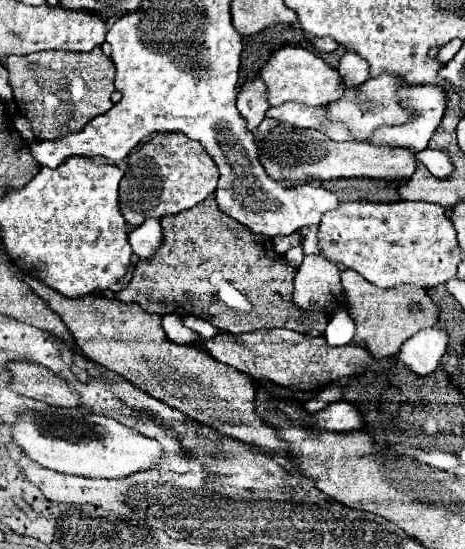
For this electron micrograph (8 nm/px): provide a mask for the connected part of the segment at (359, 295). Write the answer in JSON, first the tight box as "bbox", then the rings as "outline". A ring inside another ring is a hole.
{"bbox":[341,268,439,360],"outline":[[[351,268],[341,272],[341,284],[343,284],[345,302],[349,306],[349,314],[357,324],[355,344],[365,342],[367,352],[375,360],[393,356],[395,352],[399,352],[399,348],[403,346],[403,340],[407,340],[407,336],[413,336],[421,328],[437,324],[439,308],[433,304],[433,300],[427,296],[427,292],[419,286],[405,284],[405,286],[391,288],[391,290],[379,288],[379,286],[367,282],[363,276],[359,276],[359,272],[355,272]]]}

